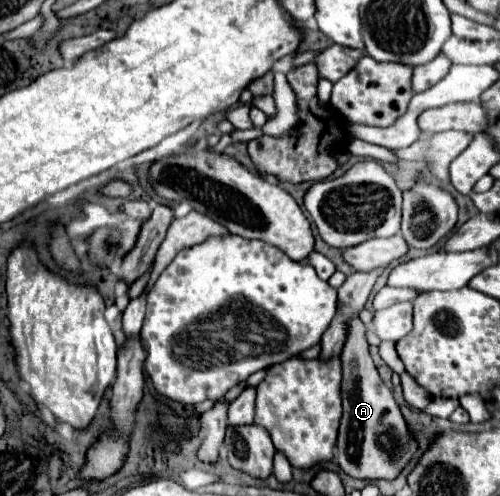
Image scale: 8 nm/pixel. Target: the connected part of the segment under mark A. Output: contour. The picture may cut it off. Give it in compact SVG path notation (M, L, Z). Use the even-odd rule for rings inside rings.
M359 318L351 320L349 340L341 352L343 360L343 418L337 438L339 468L357 480L395 480L415 456L419 444L413 438L391 390L383 384L365 340L365 326Z

